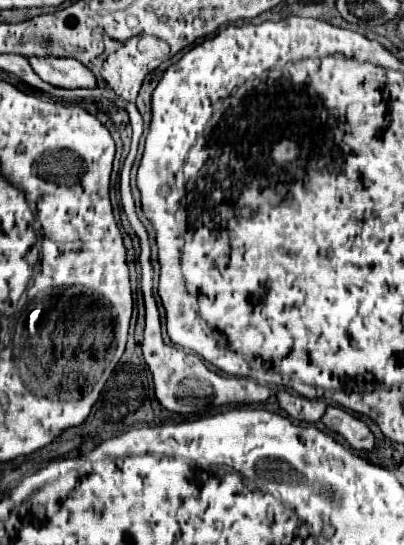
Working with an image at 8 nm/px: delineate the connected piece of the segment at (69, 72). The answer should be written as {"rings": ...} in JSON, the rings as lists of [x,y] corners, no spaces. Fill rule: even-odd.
{"rings":[[[41,57],[29,59],[31,67],[35,69],[35,73],[55,85],[55,87],[63,87],[63,89],[79,89],[79,87],[97,87],[97,79],[95,75],[79,61],[71,59],[71,57]]]}

